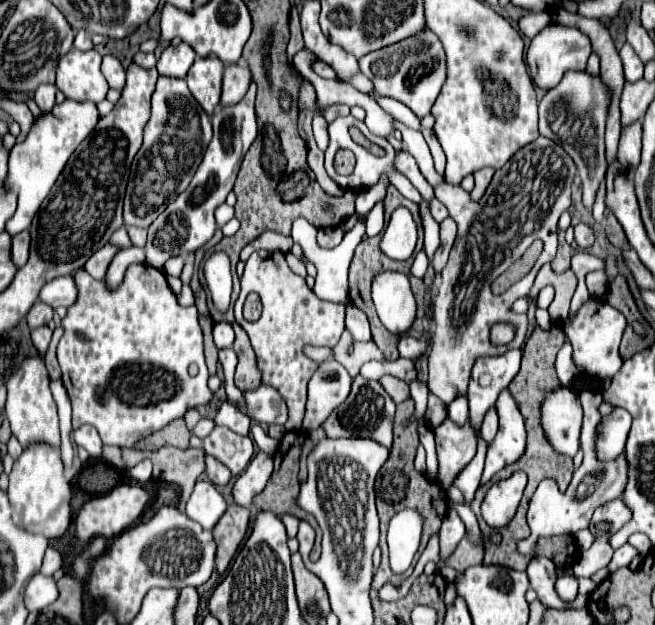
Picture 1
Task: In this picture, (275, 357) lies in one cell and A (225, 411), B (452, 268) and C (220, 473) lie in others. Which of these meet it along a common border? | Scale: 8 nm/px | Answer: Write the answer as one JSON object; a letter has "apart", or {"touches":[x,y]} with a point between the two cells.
{"A":"apart","B":"apart","C":"apart"}

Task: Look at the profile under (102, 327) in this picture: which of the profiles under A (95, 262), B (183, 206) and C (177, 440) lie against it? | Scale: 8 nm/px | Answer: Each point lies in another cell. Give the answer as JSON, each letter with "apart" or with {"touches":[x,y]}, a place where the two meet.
{"A":{"touches":[91,275]},"B":{"touches":[152,265]},"C":{"touches":[161,428]}}

